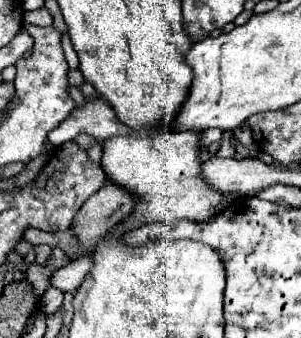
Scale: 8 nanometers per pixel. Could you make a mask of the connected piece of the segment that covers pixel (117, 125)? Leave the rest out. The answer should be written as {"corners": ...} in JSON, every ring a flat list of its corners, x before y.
{"corners":[[97,98,95,102,85,102,85,106,75,108,67,120,49,132,49,140,53,148,59,148,61,144,75,140,77,134,89,134,97,142,103,142,117,134,129,134,129,126,123,126,111,106]]}

